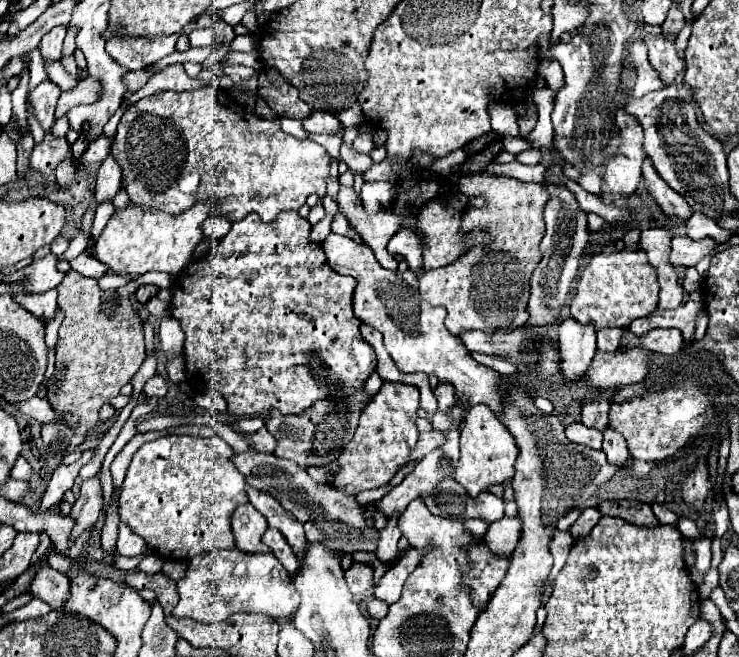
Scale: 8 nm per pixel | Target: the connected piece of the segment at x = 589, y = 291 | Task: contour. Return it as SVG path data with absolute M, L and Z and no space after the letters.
M614 247L602 249L594 259L586 265L578 279L576 295L570 303L570 313L580 323L592 323L598 329L604 327L622 327L638 319L650 315L658 307L658 281L656 271L648 263L644 251L622 249L616 251Z

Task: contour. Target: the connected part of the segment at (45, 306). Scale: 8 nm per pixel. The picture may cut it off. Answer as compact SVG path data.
M56 289L54 291L46 291L42 295L14 295L14 301L22 303L22 307L26 307L30 313L34 313L36 317L48 321L54 317L54 309L56 309Z

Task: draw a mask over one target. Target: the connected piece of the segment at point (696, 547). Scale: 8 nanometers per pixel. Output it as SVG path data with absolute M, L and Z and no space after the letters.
M704 537L702 541L686 541L692 551L696 553L696 569L700 575L706 575L710 569L710 539Z

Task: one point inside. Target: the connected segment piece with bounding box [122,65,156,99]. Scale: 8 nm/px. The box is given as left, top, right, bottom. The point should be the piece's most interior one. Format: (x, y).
(134, 80)

